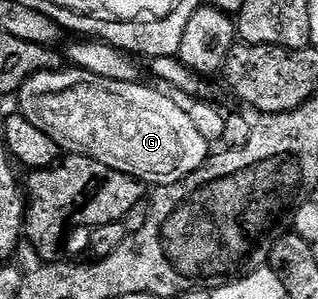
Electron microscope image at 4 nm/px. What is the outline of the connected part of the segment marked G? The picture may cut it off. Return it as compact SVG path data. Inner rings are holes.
M64 66L53 72L38 72L30 76L19 87L17 93L17 99L19 99L18 111L25 118L29 118L29 122L33 122L33 126L37 126L37 130L45 130L45 134L49 134L49 138L53 138L53 142L57 142L57 146L64 153L93 158L113 170L121 170L121 174L129 174L133 178L137 178L145 186L162 186L173 182L181 182L181 178L197 171L209 159L209 151L207 152L209 142L205 138L201 138L197 126L193 126L193 118L189 118L189 114L185 110L181 110L181 106L177 106L175 99L170 95L167 97L166 94L168 95L168 93L166 91L160 90L158 87L155 88L146 88L143 82L117 82L113 78L101 78L97 74L89 74L83 68Z

